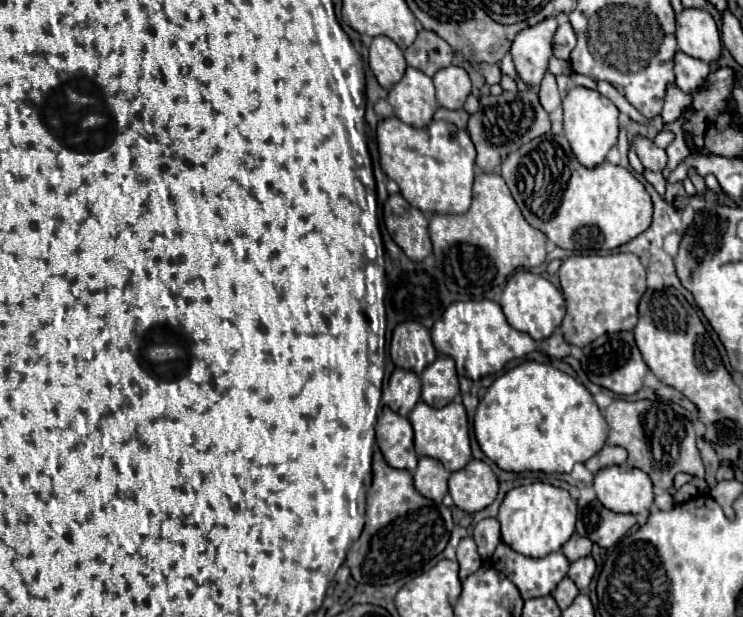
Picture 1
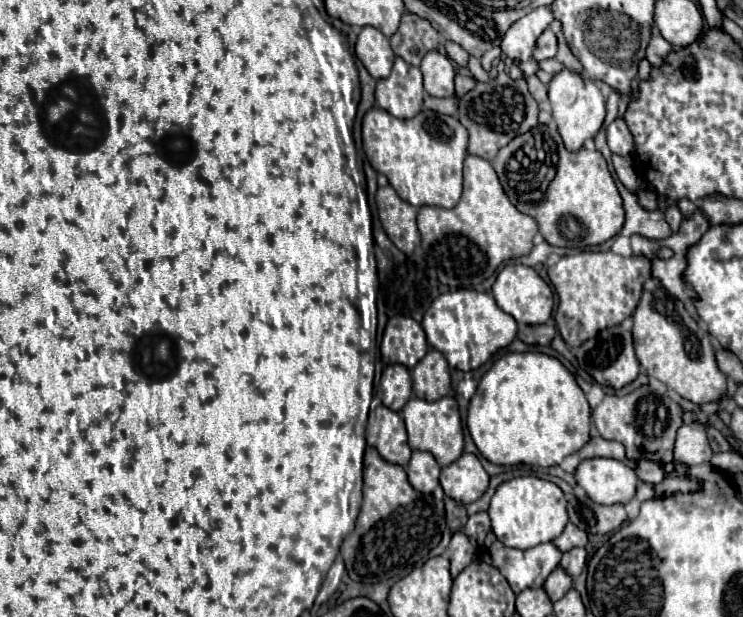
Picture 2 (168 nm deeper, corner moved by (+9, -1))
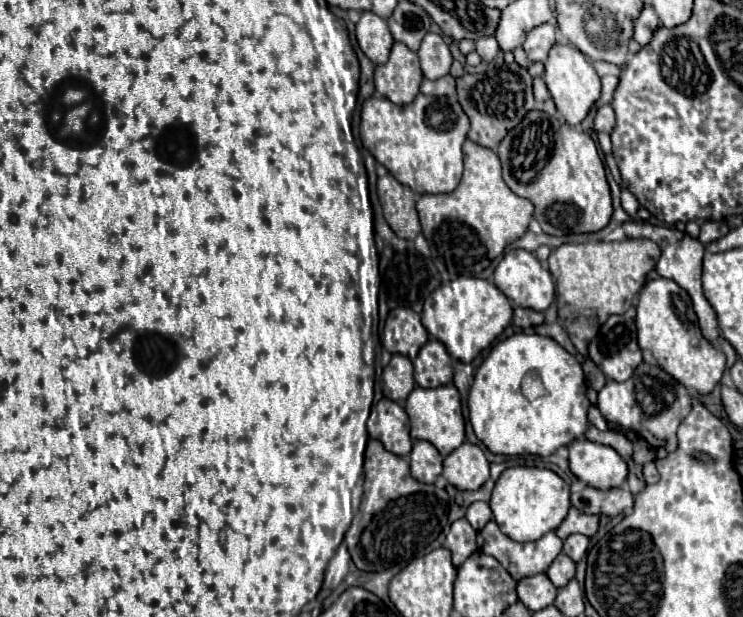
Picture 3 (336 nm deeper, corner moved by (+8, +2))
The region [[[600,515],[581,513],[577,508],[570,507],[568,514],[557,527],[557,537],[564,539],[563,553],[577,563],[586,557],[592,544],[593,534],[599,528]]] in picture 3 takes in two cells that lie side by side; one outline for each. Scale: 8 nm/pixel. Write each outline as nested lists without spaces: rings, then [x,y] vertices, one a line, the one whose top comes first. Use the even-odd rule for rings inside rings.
[[[570,507],[567,516],[556,529],[557,537],[564,539],[570,534],[584,534],[593,539],[599,521],[602,522],[600,515],[581,513],[577,508]]]
[[[570,534],[569,537],[564,538],[562,552],[567,554],[573,562],[577,563],[586,557],[591,544],[592,539],[584,534]]]

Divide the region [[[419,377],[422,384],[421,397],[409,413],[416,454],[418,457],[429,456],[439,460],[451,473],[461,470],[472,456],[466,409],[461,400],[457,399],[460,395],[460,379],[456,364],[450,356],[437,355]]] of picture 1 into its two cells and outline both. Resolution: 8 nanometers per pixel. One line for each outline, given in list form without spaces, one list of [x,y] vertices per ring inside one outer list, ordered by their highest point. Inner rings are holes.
[[[437,355],[435,361],[429,364],[419,377],[422,384],[420,399],[429,406],[443,408],[459,398],[460,379],[456,364],[450,356]]]
[[[419,399],[413,411],[409,413],[414,431],[414,447],[418,457],[435,458],[451,473],[465,467],[472,459],[467,419],[466,409],[459,399],[449,402],[443,408],[433,408],[423,402],[423,399]]]

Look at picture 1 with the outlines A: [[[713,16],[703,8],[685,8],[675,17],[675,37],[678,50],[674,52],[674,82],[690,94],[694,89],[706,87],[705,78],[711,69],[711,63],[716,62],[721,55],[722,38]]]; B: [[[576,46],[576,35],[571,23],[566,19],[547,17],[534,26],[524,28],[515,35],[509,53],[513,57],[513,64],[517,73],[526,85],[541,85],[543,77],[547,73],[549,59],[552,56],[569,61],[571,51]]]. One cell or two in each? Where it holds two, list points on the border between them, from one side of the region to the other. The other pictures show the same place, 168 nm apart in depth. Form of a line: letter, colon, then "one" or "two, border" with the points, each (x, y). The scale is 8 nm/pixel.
A: two, border (678, 50), (681, 49), (689, 55), (710, 64)
B: two, border (559, 20), (551, 40), (553, 55)

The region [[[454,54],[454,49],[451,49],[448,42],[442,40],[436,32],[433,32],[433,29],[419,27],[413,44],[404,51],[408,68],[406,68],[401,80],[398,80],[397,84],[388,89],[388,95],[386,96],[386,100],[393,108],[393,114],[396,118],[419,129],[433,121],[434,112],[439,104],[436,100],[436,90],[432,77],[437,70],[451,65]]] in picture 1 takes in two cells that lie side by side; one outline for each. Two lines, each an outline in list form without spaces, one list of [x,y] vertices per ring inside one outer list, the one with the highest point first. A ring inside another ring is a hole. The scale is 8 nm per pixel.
[[[419,27],[413,44],[404,51],[406,64],[421,70],[429,77],[433,77],[437,70],[451,65],[454,54],[455,51],[448,42],[442,40],[433,29],[423,27]]]
[[[408,66],[401,80],[398,80],[397,84],[388,89],[386,100],[393,108],[393,114],[396,118],[419,129],[433,121],[434,112],[439,107],[432,77],[427,76],[417,68],[412,68],[412,66]]]

